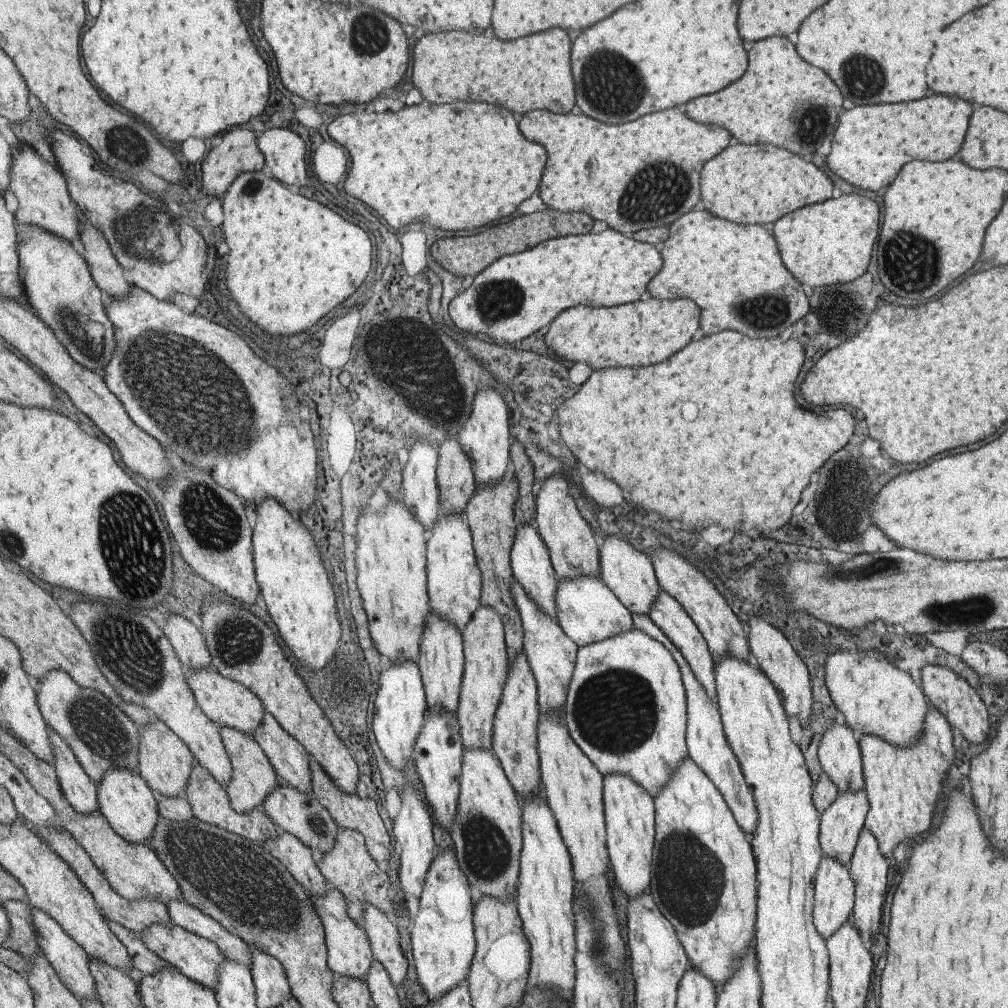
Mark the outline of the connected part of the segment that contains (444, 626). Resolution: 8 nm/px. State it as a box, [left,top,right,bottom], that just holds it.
[416,613,465,715]

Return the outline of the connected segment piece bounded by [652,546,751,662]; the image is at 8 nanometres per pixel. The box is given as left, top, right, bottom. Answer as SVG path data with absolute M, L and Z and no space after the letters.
M663 546L654 552L652 559L654 559L654 568L657 569L658 582L662 585L662 590L680 602L685 611L693 617L697 627L708 641L714 660L717 661L730 654L750 662L751 650L748 650L748 640L742 630L742 624L738 622L730 606L724 604L724 598L712 586L712 582L703 575L702 570L694 568L684 557Z

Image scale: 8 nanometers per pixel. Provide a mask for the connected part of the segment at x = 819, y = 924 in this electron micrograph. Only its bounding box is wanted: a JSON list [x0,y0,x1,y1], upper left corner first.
[813,857,855,939]

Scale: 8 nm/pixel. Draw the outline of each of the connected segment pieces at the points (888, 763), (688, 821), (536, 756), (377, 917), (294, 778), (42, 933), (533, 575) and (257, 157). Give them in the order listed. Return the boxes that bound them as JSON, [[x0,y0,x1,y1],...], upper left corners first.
[[858,706,956,858],[649,756,757,988],[492,652,542,796],[362,904,408,984],[252,712,313,795],[29,904,97,1000],[513,524,558,623],[202,127,265,198]]

